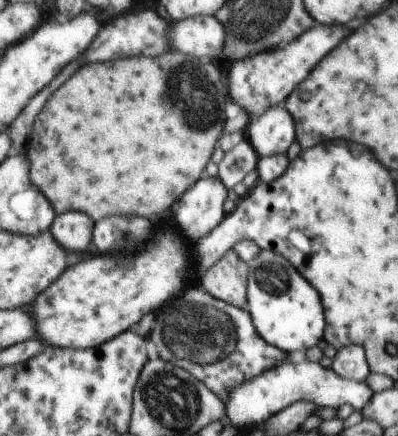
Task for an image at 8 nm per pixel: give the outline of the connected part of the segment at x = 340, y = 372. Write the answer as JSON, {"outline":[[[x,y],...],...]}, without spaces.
{"outline":[[[346,346],[337,351],[332,361],[332,369],[341,378],[365,382],[369,376],[370,368],[363,346]]]}

